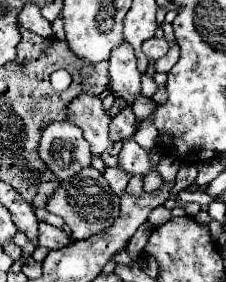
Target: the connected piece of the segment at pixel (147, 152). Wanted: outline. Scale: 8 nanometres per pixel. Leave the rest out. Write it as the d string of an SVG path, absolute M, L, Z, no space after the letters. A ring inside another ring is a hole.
M127 137L119 153L119 167L131 177L147 177L153 171L151 149L143 149L135 143L135 137Z

